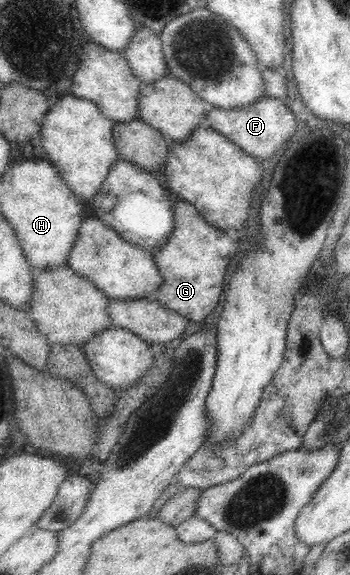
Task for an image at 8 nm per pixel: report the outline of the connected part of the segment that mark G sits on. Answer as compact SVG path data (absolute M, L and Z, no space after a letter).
M185 200L174 205L174 225L171 239L153 251L155 264L163 276L155 299L167 310L183 316L187 322L199 323L221 302L227 268L238 247L225 231L208 224L195 206Z

